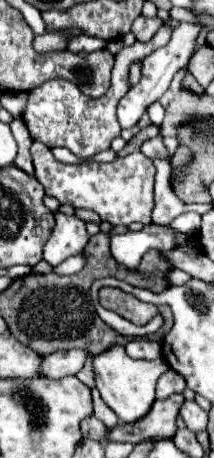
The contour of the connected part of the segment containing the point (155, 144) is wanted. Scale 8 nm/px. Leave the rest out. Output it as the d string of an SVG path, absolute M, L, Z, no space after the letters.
M155 136L155 138L151 138L151 140L147 140L147 142L143 142L143 146L141 146L141 152L147 156L147 158L167 158L167 150L165 150L165 146L163 146L163 138L161 136Z

